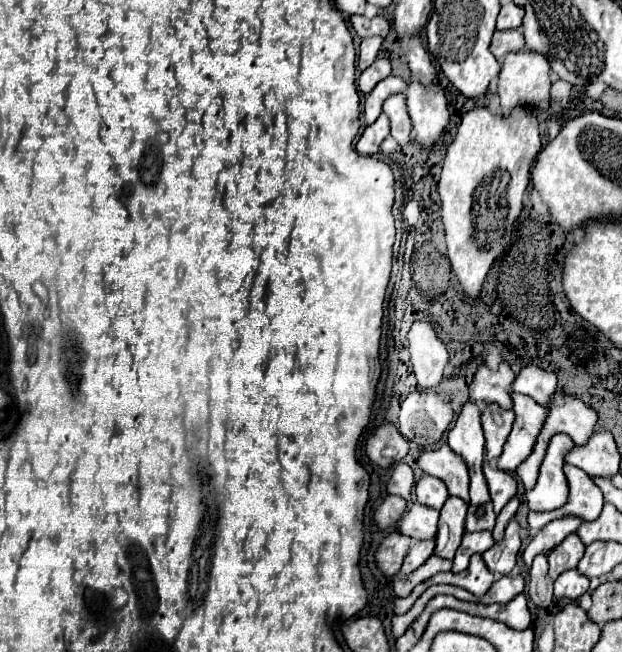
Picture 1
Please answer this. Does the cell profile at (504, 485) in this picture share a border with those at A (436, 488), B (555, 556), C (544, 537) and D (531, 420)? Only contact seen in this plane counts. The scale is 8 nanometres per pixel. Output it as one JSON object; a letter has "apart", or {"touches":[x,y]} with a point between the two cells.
{"A":"apart","B":"apart","C":"apart","D":{"touches":[505,471]}}

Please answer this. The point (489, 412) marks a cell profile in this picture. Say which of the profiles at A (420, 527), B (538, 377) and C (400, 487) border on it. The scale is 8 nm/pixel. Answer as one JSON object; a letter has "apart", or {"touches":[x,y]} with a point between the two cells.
{"A":"apart","B":"apart","C":"apart"}

